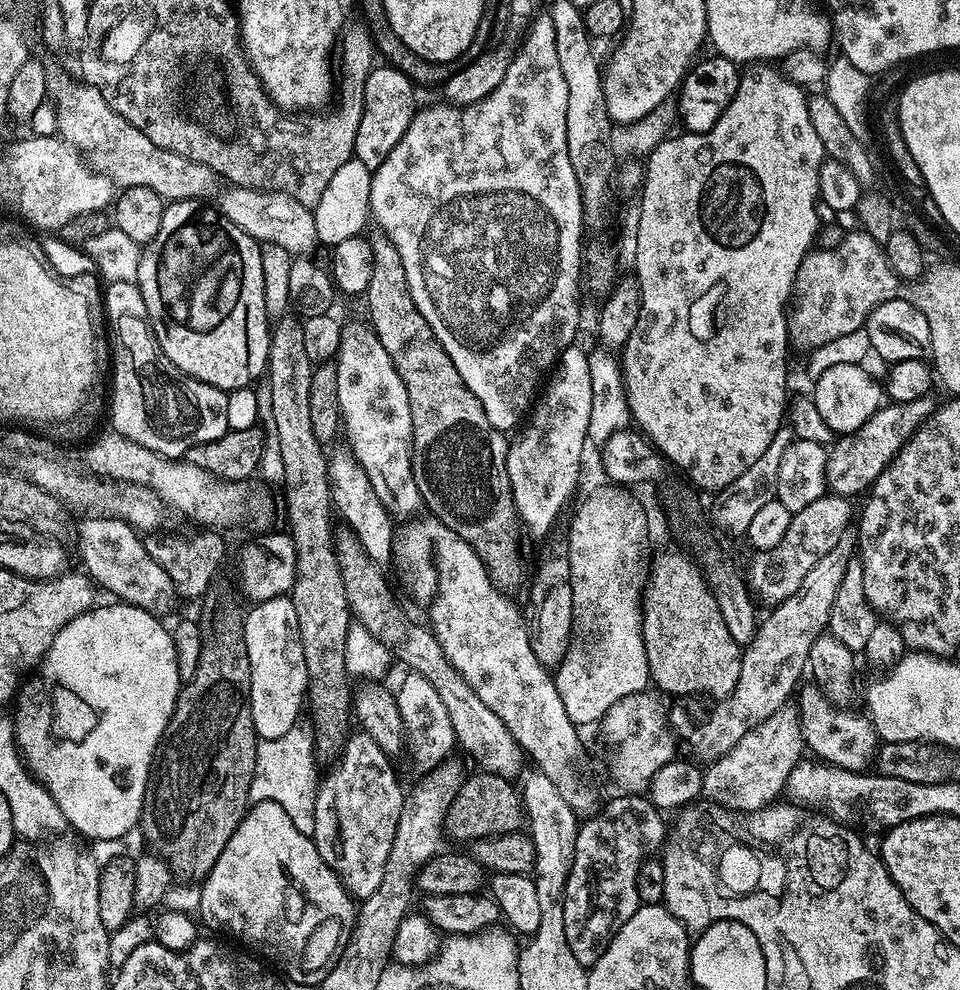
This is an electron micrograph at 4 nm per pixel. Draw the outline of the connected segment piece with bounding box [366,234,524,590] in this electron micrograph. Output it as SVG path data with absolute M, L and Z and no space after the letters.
M383 234L373 235L371 242L372 249L374 250L374 274L370 274L370 286L366 293L368 308L372 311L370 323L372 329L378 334L382 346L386 346L386 354L390 354L390 362L394 362L394 370L398 370L398 374L406 386L406 394L410 398L410 418L412 419L412 473L414 474L414 482L418 486L418 494L420 495L423 507L425 509L429 508L432 511L429 513L435 519L442 521L450 530L454 530L454 534L458 534L458 538L462 538L462 542L466 542L476 551L478 558L482 558L482 562L486 566L488 576L496 584L497 588L501 590L516 588L524 580L524 556L520 553L520 528L522 529L522 520L516 512L514 494L510 486L510 478L508 477L509 437L494 426L490 426L490 418L486 418L486 410L482 410L482 402L478 402L478 398L474 398L474 394L468 389L466 382L462 382L462 374L458 374L458 370L454 370L454 362L450 362L450 354L446 354L444 347L436 341L436 335L430 330L426 318L422 318L422 314L414 306L414 298L410 298L410 286L406 282L406 269L402 267L402 257L398 255L398 250L394 250L394 246L388 241L388 237Z

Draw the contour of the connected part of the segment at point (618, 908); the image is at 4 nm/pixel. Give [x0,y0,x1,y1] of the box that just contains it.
[564,794,666,970]

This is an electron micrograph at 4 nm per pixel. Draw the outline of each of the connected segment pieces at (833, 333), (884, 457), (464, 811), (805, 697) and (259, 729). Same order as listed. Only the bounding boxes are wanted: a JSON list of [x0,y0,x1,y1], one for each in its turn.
[[787,230,902,354],[825,397,934,497],[443,770,525,840],[797,684,880,772],[243,595,308,740]]

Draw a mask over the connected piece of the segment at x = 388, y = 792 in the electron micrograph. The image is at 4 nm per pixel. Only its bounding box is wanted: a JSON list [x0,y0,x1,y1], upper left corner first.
[312,731,406,902]

